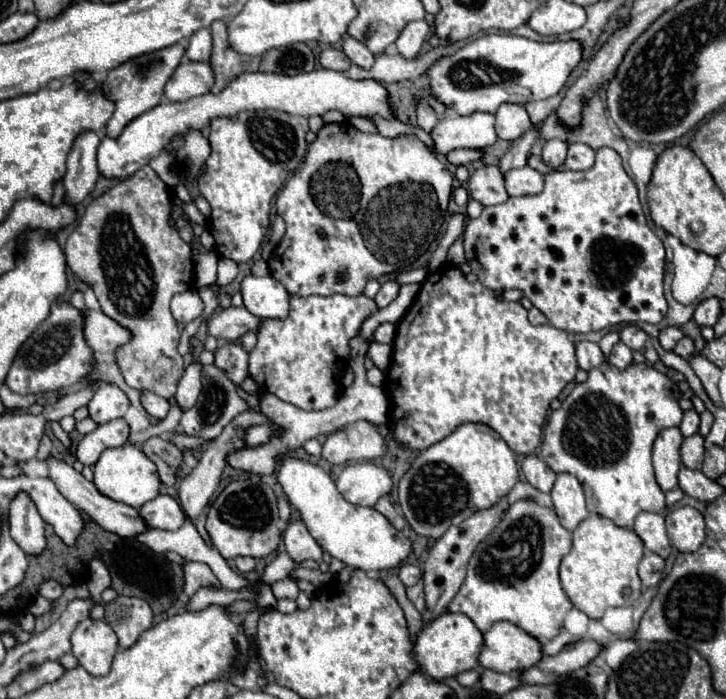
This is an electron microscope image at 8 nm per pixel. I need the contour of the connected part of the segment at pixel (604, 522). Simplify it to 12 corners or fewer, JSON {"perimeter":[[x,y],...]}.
{"perimeter":[[589,514],[559,576],[593,620],[633,606],[643,542]]}

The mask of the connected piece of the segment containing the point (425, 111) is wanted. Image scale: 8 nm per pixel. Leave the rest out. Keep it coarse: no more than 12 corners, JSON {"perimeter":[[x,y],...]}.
{"perimeter":[[417,106],[417,124],[431,132],[437,116],[431,106]]}

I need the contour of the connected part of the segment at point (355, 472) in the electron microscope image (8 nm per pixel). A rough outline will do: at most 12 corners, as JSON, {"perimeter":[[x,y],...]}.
{"perimeter":[[373,462],[349,464],[337,478],[341,496],[375,506],[391,476]]}

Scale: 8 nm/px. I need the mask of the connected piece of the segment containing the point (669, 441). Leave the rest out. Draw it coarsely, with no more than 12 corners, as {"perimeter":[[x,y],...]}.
{"perimeter":[[679,428],[661,430],[653,468],[663,492],[677,488],[681,468]]}

